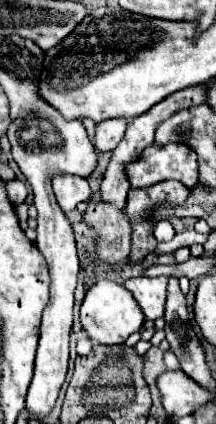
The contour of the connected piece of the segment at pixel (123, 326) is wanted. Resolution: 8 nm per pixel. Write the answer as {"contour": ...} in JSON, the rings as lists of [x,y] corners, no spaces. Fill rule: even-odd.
{"contour":[[[104,279],[88,289],[84,303],[80,307],[80,323],[92,341],[102,343],[102,345],[120,345],[132,333],[142,329],[144,313],[138,307],[136,299],[130,295],[130,291],[126,291],[122,285],[118,285],[114,281]]]}

